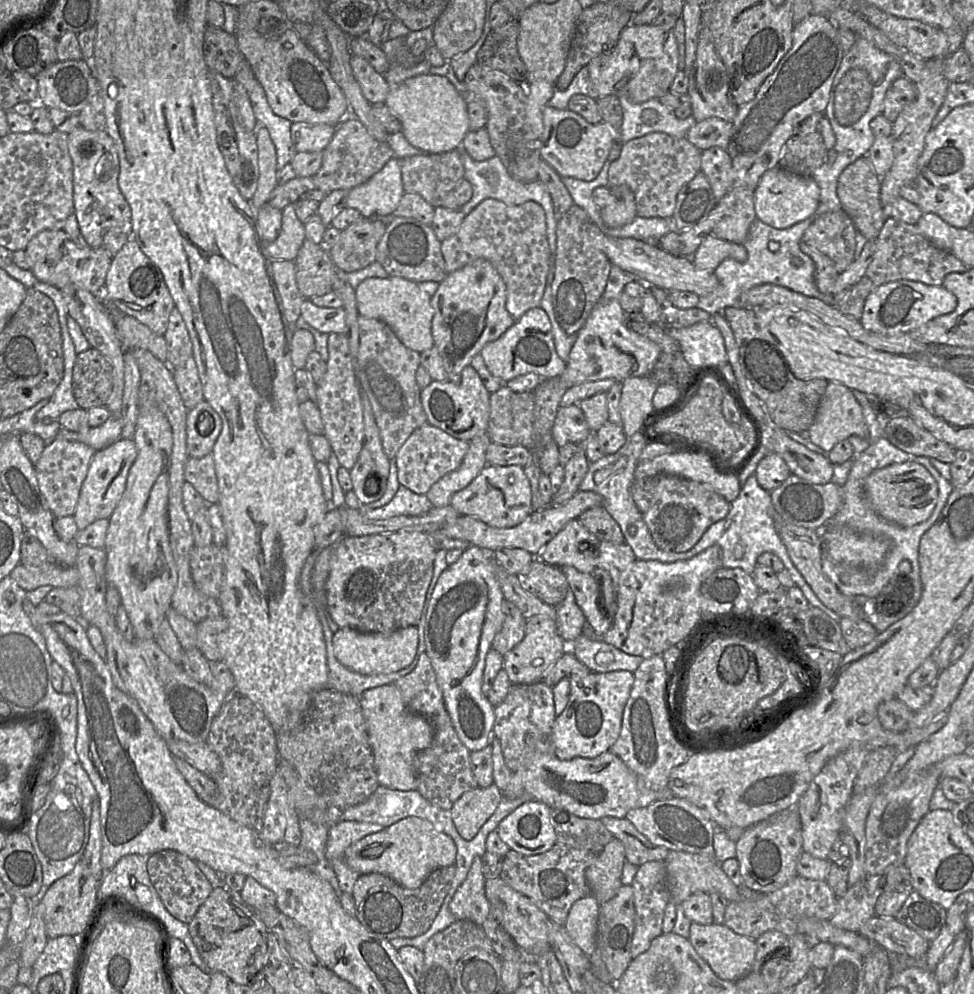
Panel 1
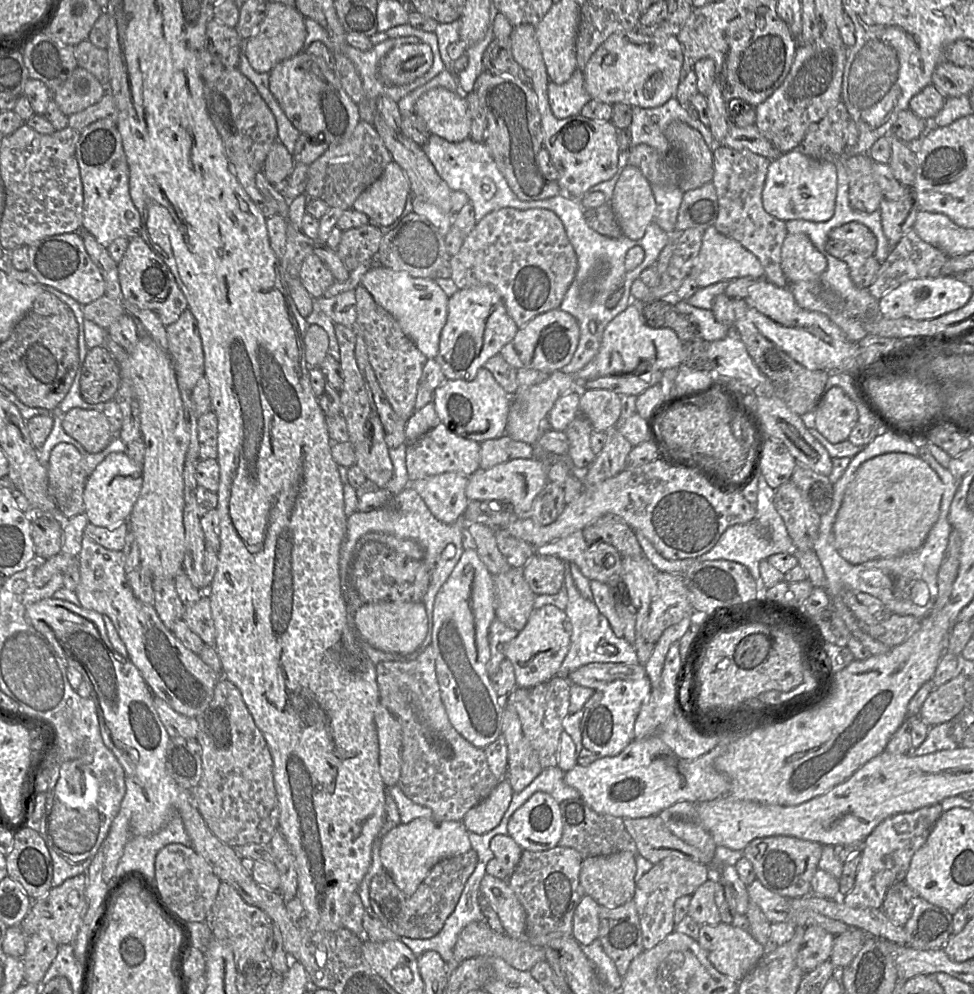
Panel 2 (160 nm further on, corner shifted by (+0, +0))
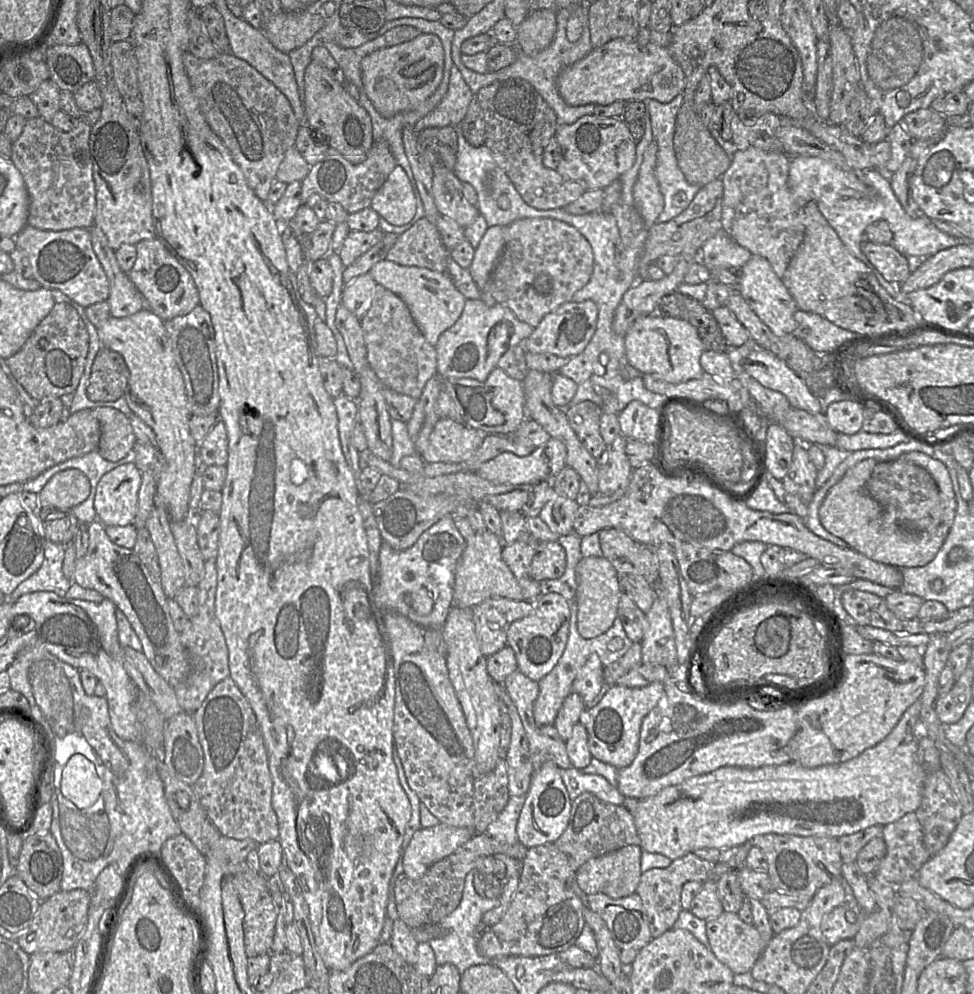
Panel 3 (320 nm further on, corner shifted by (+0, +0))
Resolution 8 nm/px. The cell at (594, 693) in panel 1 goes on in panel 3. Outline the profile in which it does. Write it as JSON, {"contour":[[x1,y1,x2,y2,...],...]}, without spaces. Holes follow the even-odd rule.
{"contour":[[659,682,641,688,616,684,610,687,595,707,584,710,578,723,586,728,592,758,618,769,629,766,638,752,642,721,657,706,663,694,664,686]]}

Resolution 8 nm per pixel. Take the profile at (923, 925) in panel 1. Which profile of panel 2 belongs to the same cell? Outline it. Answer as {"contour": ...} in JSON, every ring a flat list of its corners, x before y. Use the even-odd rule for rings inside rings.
{"contour":[[918,896,904,929,908,937,907,946,919,950,941,949,952,935,952,914]]}

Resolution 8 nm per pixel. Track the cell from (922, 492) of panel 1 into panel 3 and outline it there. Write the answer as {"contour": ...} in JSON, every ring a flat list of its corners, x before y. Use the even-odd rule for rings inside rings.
{"contour":[[917,451,902,454,899,458,923,467,936,482,942,503,942,521,935,529,913,531,902,527,867,493,865,484,878,463,873,458,864,459,849,468,829,489,819,508,820,522,828,532,873,561,897,568,922,567,931,562,941,548,953,524,957,502,949,471,941,461]]}

